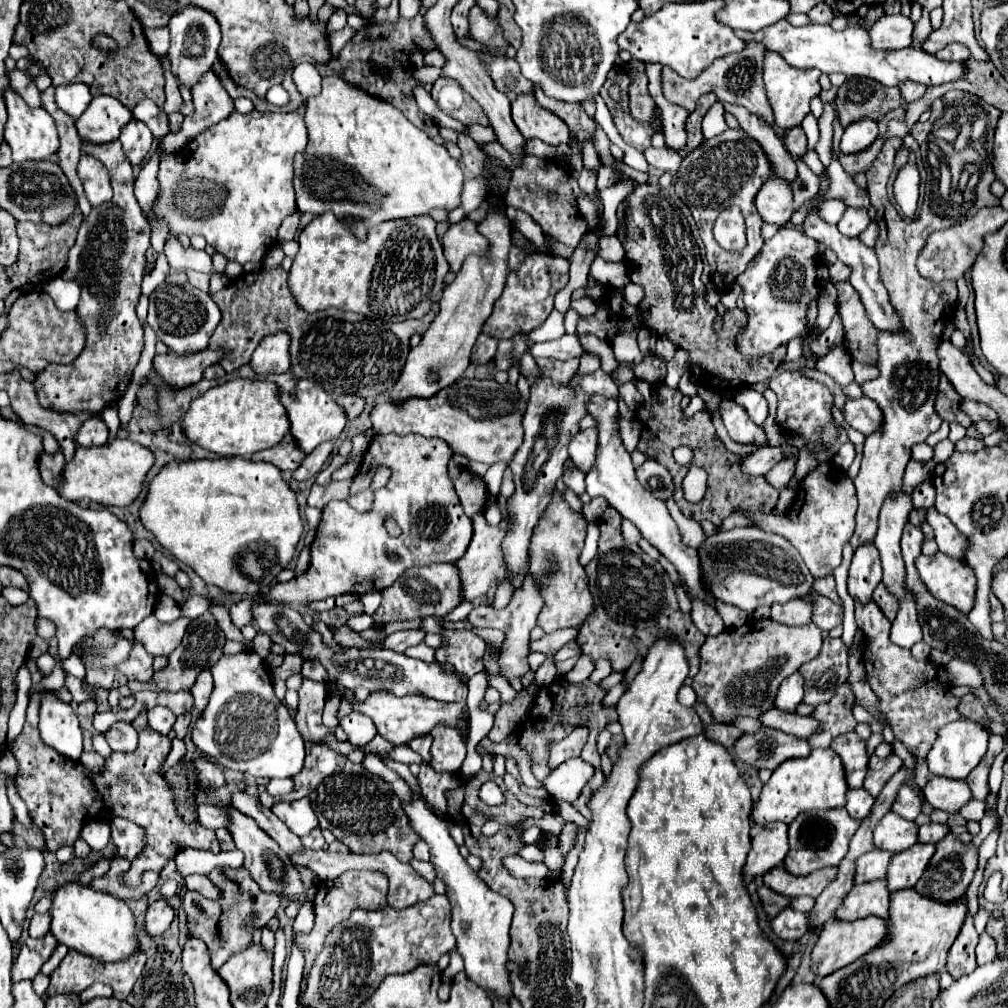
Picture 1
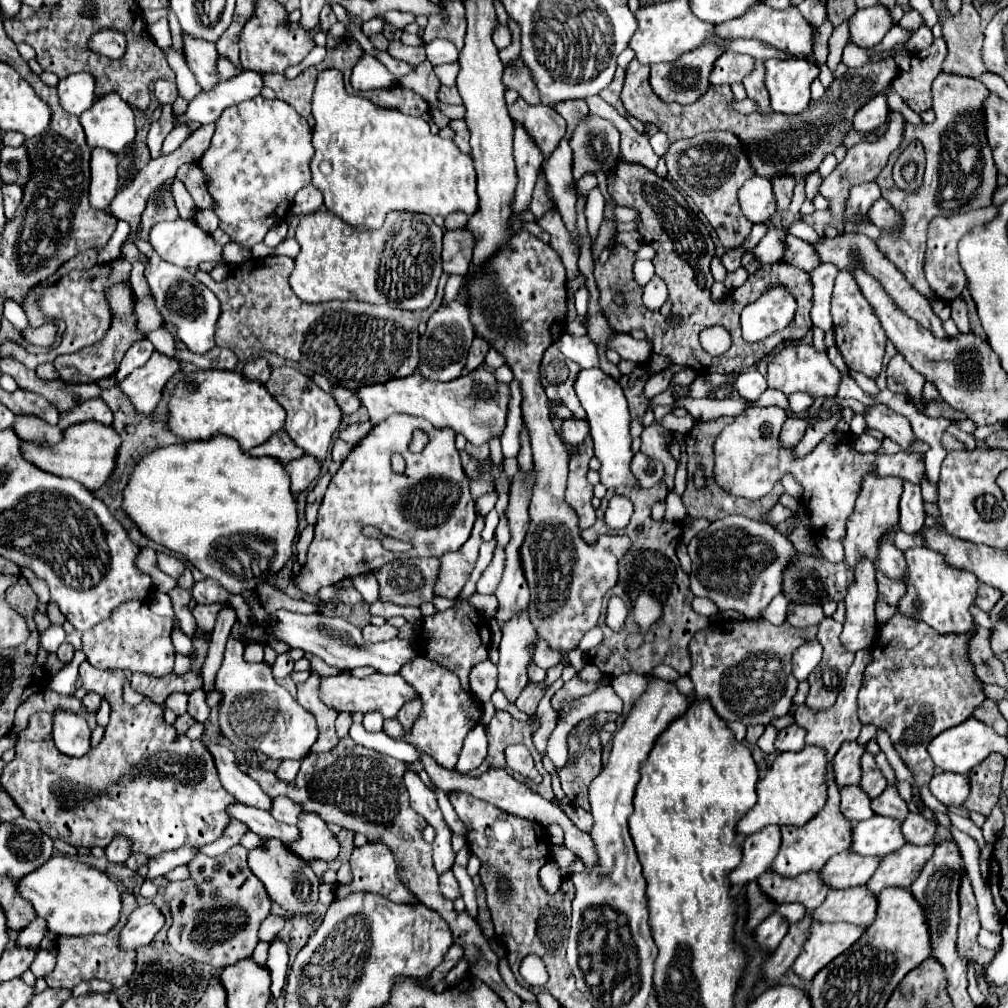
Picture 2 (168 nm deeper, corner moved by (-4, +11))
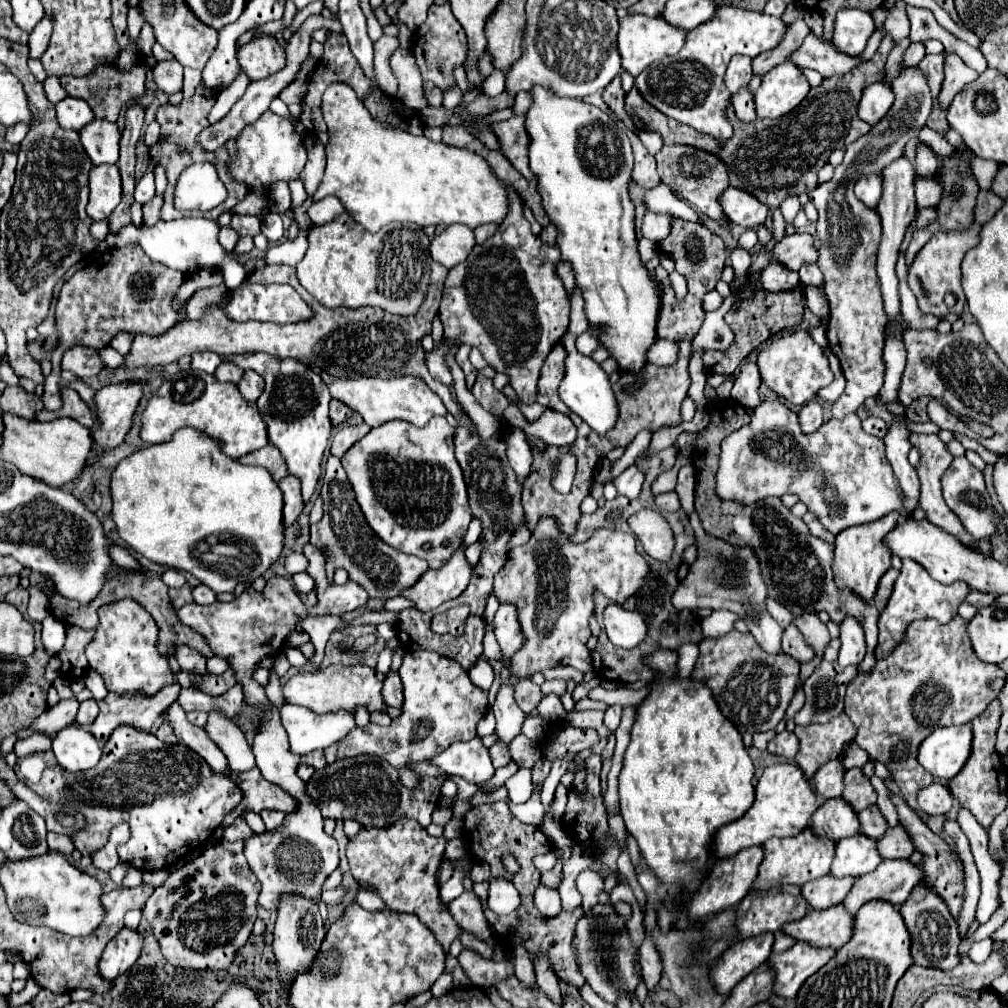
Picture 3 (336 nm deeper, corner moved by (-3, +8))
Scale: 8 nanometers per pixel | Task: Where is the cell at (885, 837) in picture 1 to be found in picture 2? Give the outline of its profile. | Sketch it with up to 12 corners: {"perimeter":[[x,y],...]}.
{"perimeter":[[873,815],[853,829],[859,855],[889,855],[905,845],[901,821]]}

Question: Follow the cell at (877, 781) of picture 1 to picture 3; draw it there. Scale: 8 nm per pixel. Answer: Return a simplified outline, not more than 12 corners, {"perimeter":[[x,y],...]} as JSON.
{"perimeter":[[860,768],[846,770],[842,800],[856,812],[876,804]]}

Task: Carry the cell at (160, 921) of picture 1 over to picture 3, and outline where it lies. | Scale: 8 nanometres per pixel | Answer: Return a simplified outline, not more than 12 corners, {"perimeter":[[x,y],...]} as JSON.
{"perimeter":[[124,928],[106,946],[98,972],[114,982],[140,956],[142,936]]}

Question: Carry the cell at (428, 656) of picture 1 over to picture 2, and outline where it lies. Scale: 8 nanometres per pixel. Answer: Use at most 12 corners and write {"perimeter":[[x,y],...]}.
{"perimeter":[[489,659],[473,665],[469,681],[485,703],[497,689],[497,665]]}

